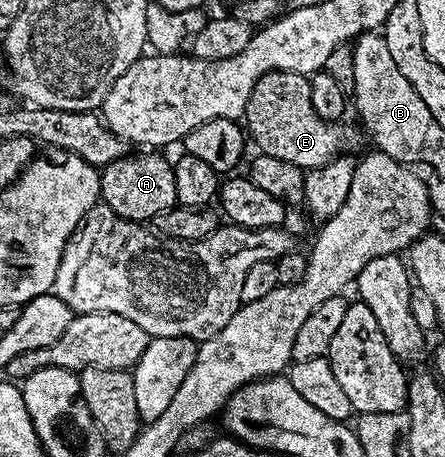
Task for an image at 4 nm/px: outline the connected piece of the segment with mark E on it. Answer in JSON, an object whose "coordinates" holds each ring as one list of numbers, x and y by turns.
{"coordinates":[[289,71,269,72,259,78,258,84,251,90,250,100,247,102,243,117,244,127,250,141,257,143,256,151,263,155,271,155,283,162,302,170,318,168,335,157,348,153,357,140,356,132,348,124,338,121,328,121,319,118,314,111,311,101,311,86,309,76,295,74]]}

